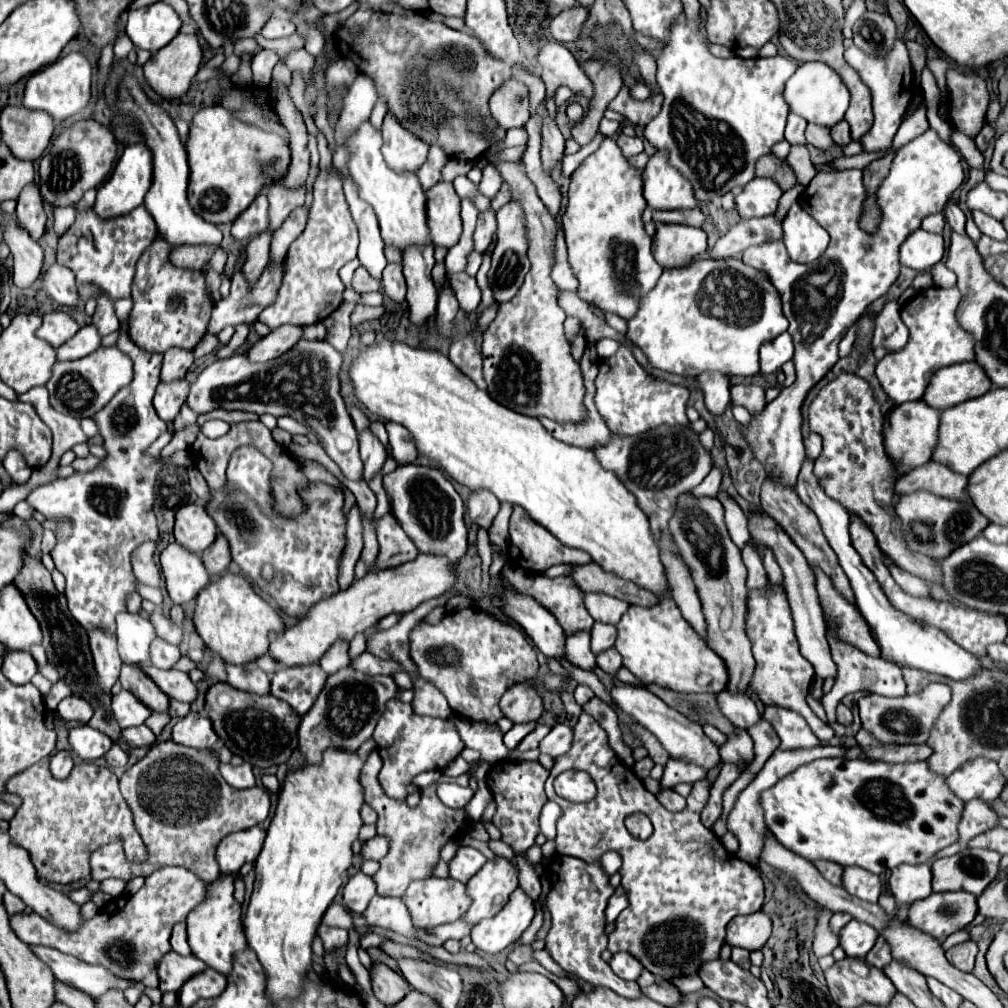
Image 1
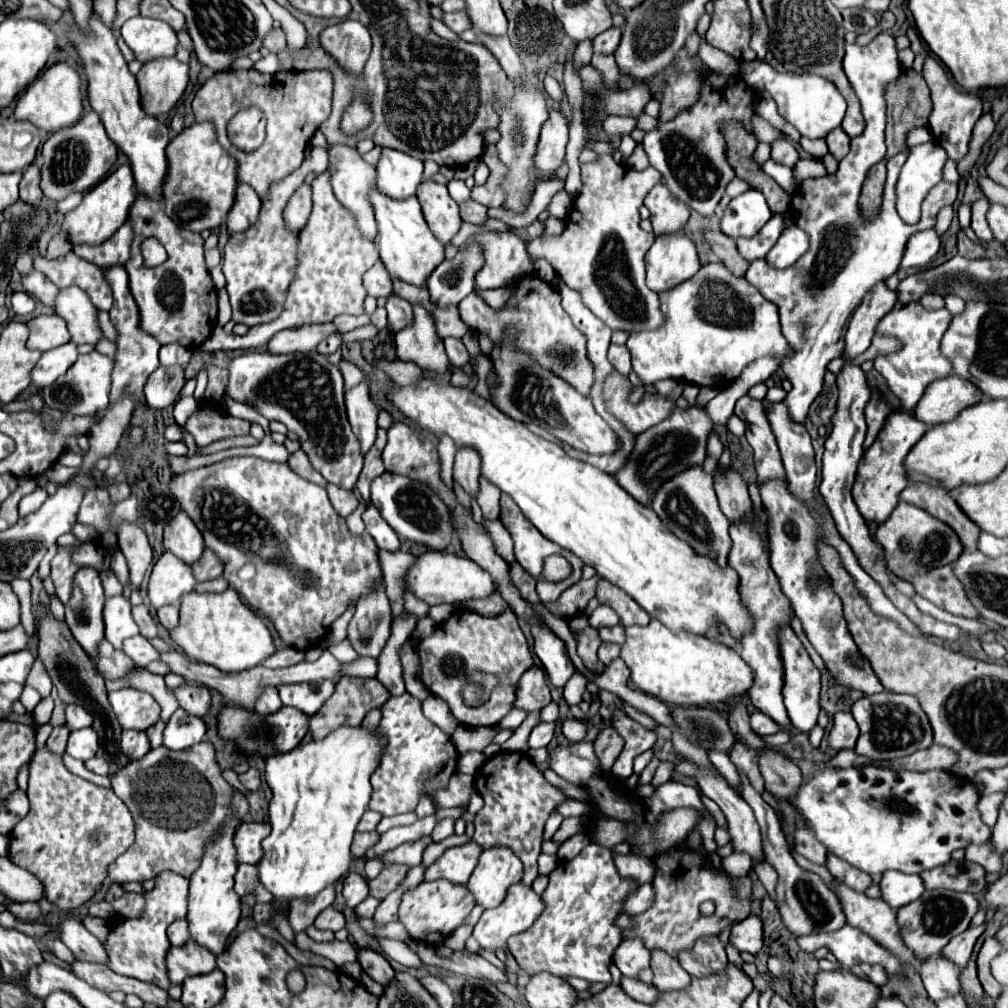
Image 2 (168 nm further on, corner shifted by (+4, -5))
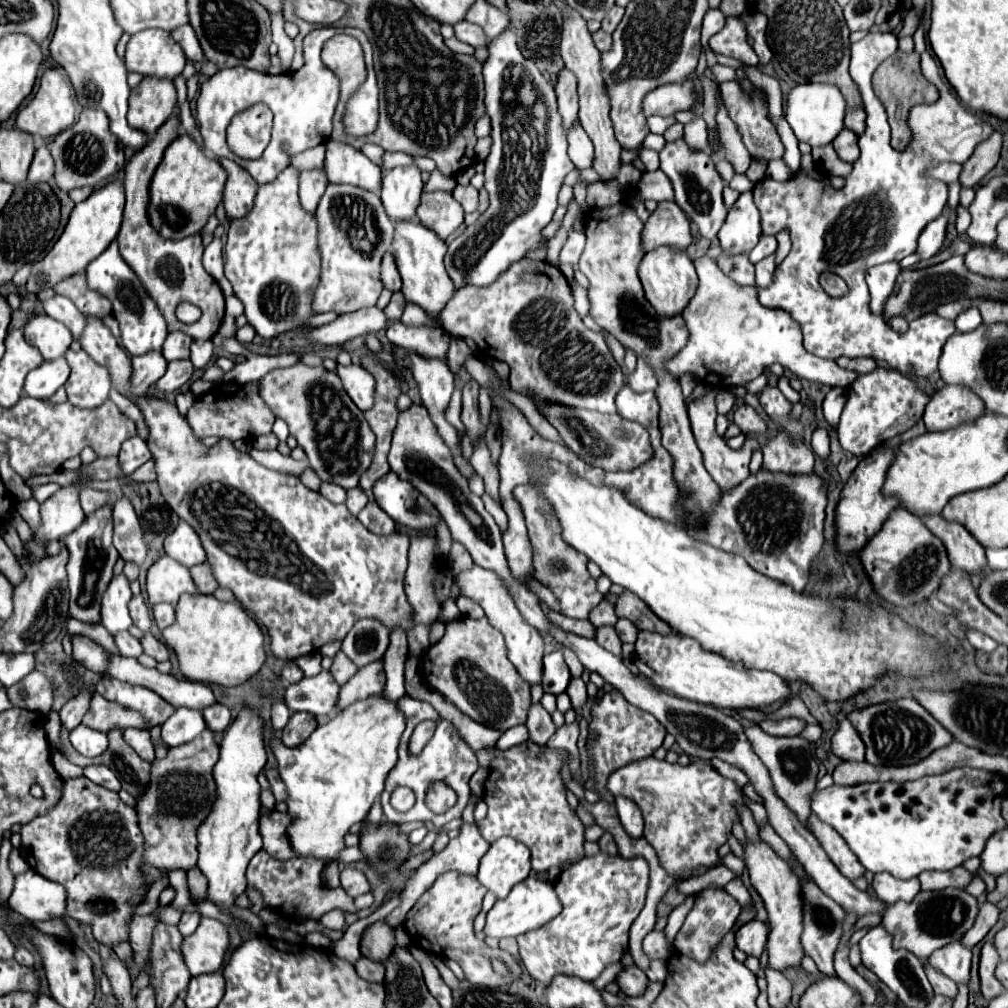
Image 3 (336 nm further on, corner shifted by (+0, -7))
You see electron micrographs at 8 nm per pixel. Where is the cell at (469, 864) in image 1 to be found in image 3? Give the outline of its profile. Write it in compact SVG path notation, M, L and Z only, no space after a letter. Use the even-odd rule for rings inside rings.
M464 823L462 829L460 829L460 835L458 835L456 839L452 839L452 841L446 845L444 851L432 855L424 865L418 867L418 871L414 873L414 877L408 881L406 889L402 891L400 905L398 905L390 915L386 915L384 923L388 923L390 927L398 927L398 925L402 925L402 923L404 923L404 915L406 915L406 913L410 911L410 907L418 901L418 897L420 897L420 895L434 883L434 879L436 879L438 875L442 875L442 873L446 873L446 871L456 871L456 873L460 873L460 875L476 875L476 873L478 873L478 863L480 863L482 855L488 851L488 847L490 847L490 845L482 839L482 835L478 833L476 825L468 825L468 823Z

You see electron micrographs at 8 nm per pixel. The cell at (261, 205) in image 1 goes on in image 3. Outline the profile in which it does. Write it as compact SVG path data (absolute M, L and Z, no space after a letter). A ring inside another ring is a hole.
M222 159L220 163L228 171L228 181L224 187L224 209L230 219L242 219L254 207L254 197L256 197L258 185L234 161Z

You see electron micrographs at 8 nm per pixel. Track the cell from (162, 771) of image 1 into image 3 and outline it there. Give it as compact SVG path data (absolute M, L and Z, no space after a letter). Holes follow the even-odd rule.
M204 729L198 739L168 749L168 757L154 759L150 769L150 781L142 795L136 799L136 813L138 823L144 835L144 851L142 851L142 863L156 867L164 873L170 873L174 869L190 871L196 865L198 851L196 851L196 829L202 825L206 815L210 815L214 799L216 799L216 783L212 777L212 769L218 761L218 745L214 743L214 733L210 729Z

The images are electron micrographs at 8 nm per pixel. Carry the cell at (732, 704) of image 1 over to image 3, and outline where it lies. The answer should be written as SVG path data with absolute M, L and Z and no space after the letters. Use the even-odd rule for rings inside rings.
M766 719L766 721L760 721L758 723L760 729L768 735L776 735L776 737L792 737L792 735L798 735L802 729L804 729L804 721L802 719Z

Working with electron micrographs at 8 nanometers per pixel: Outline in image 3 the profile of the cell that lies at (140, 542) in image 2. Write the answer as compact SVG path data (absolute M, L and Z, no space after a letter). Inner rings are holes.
M118 497L114 501L112 519L114 519L114 547L118 549L120 557L124 561L142 565L148 549L144 543L144 533L136 517L136 511L126 497Z

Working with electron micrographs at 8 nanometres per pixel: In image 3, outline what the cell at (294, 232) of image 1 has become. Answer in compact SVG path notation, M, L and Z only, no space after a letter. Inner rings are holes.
M324 169L300 173L300 203L302 203L304 211L308 211L308 213L316 211L326 185L328 185L328 179L324 175Z

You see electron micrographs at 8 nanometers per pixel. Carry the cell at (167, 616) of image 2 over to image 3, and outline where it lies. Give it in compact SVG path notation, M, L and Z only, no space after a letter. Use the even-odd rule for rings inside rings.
M160 603L154 605L154 619L160 629L166 629L174 623L174 607L170 603Z

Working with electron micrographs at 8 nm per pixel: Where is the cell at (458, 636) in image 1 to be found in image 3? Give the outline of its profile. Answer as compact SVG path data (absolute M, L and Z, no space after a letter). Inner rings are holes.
M460 617L448 621L444 637L430 645L422 659L422 675L464 715L486 727L506 731L526 721L530 709L530 685L510 663L502 633L494 629L486 617Z

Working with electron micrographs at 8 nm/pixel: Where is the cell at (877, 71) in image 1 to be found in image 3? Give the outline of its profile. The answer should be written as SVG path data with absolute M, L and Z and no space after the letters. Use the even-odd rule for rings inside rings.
M868 33L864 39L858 43L852 43L852 59L850 59L850 77L860 89L864 109L868 115L868 127L860 135L860 157L852 163L852 173L846 177L846 185L842 189L834 189L832 185L820 183L810 177L798 177L794 175L792 179L778 183L774 179L764 179L754 185L754 203L762 215L762 233L764 235L776 235L780 229L790 231L792 239L792 249L788 257L776 267L774 279L768 287L758 287L758 299L764 307L778 307L784 309L792 315L792 319L800 325L802 335L804 335L804 347L808 353L822 357L822 359L838 359L838 357L872 357L878 363L884 363L884 367L890 367L894 371L900 371L902 375L908 377L932 377L932 373L938 371L938 359L942 353L942 347L946 339L956 331L954 321L944 319L936 313L922 315L922 319L914 319L914 329L908 329L906 333L896 333L892 331L882 317L876 317L868 309L870 293L866 287L866 269L886 263L886 261L900 261L906 255L916 251L916 239L922 233L922 229L938 219L942 215L942 209L948 201L948 187L946 183L940 181L926 181L922 179L922 171L934 163L934 161L966 161L974 147L986 139L986 135L992 133L992 127L982 121L972 109L966 109L958 95L952 91L950 85L940 75L940 65L938 61L926 51L922 53L922 73L924 77L936 85L940 97L932 105L916 105L910 111L910 129L914 133L914 139L910 147L900 153L890 147L890 127L886 121L886 111L878 97L872 91L872 73L876 67L886 61L890 55L894 55L898 49L898 39L894 33ZM822 273L836 273L840 275L846 285L848 293L844 297L830 297L818 283Z

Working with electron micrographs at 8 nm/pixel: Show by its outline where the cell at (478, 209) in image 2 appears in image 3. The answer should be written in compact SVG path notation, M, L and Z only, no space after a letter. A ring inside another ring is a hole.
M456 185L452 195L464 207L466 213L474 213L478 209L478 189L474 189L472 185L466 185L466 187Z

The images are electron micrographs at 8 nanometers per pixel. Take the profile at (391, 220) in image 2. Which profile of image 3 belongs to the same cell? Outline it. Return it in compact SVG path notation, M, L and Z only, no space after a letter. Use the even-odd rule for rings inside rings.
M396 221L394 225L394 239L392 239L392 253L396 259L396 267L404 281L402 293L406 301L420 305L430 315L438 315L448 299L454 295L454 283L450 281L444 269L444 255L448 245L428 227L418 221Z

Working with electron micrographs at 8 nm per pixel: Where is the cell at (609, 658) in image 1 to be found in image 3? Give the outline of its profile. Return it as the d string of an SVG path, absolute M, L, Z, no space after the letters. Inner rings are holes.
M598 627L596 631L596 641L606 647L606 651L614 653L616 657L622 657L622 641L618 639L614 627Z

